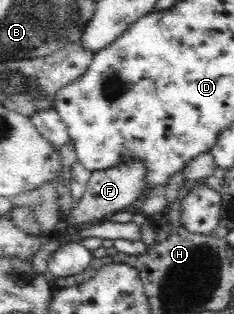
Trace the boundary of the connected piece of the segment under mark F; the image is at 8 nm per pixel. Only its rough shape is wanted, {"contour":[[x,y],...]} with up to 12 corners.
{"contour":[[146,162],[97,170],[68,220],[101,220],[141,200]]}

